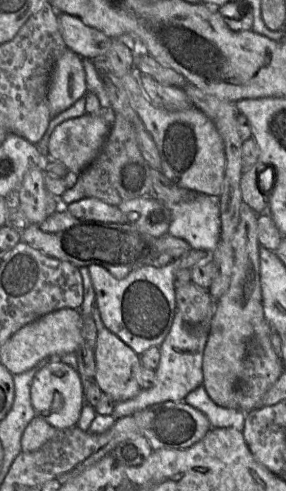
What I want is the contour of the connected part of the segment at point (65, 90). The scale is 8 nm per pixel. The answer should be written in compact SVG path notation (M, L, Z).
M65 49L57 59L48 88L48 105L51 118L72 106L87 93L83 58Z

